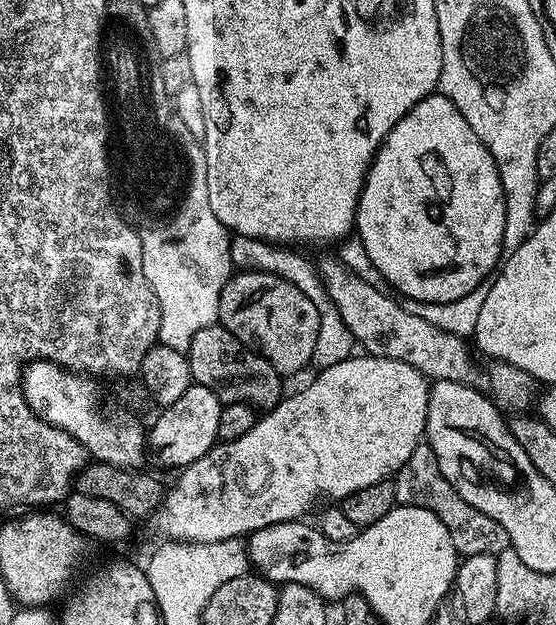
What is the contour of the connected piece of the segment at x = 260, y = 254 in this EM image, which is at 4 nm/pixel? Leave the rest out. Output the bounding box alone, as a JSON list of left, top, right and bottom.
[230,235,357,371]

